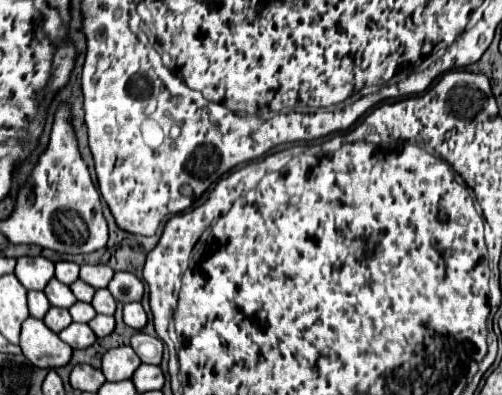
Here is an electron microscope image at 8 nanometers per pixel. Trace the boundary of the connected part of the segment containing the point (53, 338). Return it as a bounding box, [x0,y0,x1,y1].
[20,316,72,368]

